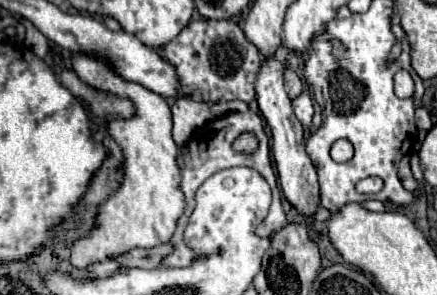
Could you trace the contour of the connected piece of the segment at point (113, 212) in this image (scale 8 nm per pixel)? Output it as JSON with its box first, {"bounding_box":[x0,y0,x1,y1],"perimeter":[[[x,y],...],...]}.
{"bounding_box":[71,53,185,269],"perimeter":[[[73,53],[71,67],[85,85],[107,95],[129,99],[135,109],[129,119],[107,123],[107,135],[115,139],[123,151],[123,181],[97,209],[93,227],[71,245],[71,263],[77,269],[83,269],[91,261],[105,261],[111,255],[135,247],[149,249],[167,243],[175,231],[179,215],[185,209],[185,203],[183,193],[179,191],[179,147],[171,137],[171,109],[167,101],[143,85],[123,79],[115,67],[97,53]]]}

